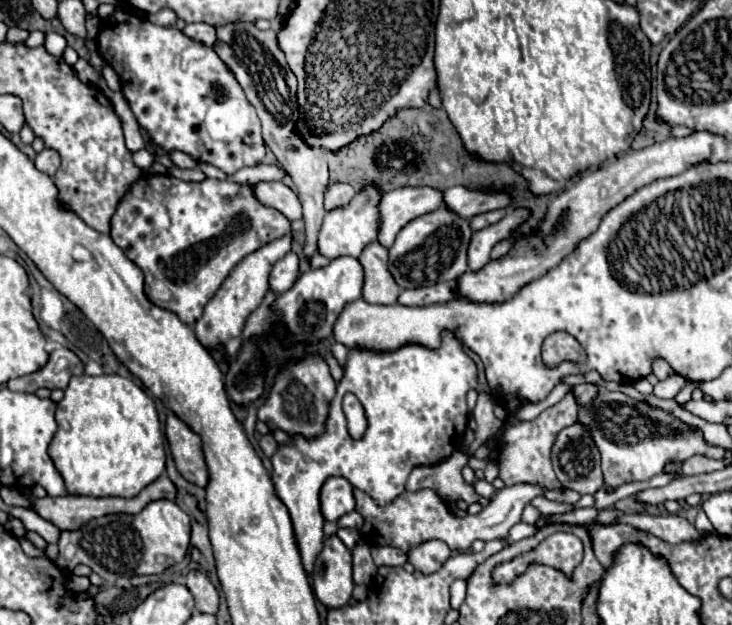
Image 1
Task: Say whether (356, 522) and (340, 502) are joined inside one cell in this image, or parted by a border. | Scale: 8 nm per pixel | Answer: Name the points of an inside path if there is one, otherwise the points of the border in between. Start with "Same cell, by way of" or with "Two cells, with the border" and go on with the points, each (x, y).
Two cells, with the border (336, 522), (338, 521), (338, 519), (340, 519), (340, 517), (343, 517), (344, 515), (347, 515), (348, 513), (351, 513), (355, 510)

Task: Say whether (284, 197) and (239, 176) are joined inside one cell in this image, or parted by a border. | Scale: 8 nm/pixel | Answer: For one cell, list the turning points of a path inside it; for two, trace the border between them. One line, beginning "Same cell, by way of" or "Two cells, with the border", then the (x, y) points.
Two cells, with the border (250, 185), (259, 183), (260, 181), (270, 182), (282, 180)

